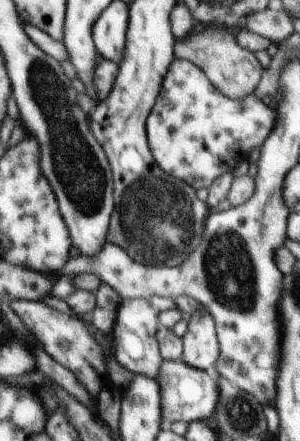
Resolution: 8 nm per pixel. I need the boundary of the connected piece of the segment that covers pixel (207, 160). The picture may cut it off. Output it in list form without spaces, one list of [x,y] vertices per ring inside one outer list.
[[[174,58],[162,80],[162,88],[152,106],[152,112],[148,114],[146,136],[152,157],[159,168],[197,191],[208,189],[219,176],[240,168],[240,164],[250,164],[249,153],[264,144],[274,124],[276,110],[266,106],[254,93],[240,100],[231,100],[218,92],[196,64]]]

